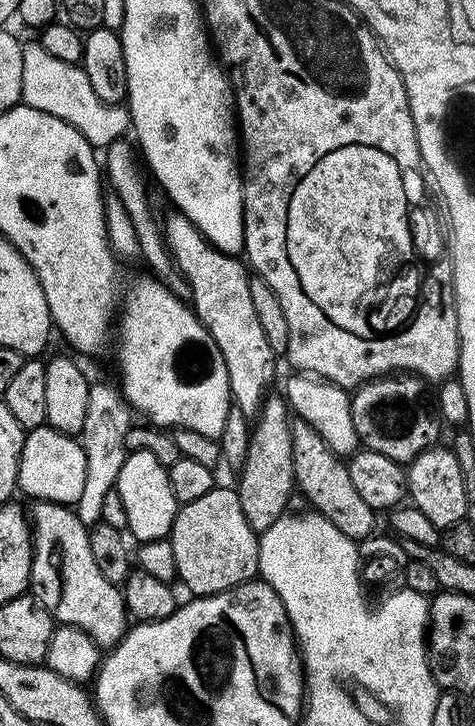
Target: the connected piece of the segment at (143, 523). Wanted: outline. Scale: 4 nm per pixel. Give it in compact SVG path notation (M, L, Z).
M128 452L114 490L122 498L122 506L126 506L127 531L130 536L132 532L133 541L162 540L171 533L178 505L174 490L170 490L168 470L160 465L154 454Z

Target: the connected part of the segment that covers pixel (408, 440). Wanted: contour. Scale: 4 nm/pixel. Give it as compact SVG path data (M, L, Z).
M389 374L378 376L375 380L367 380L351 393L352 416L354 430L359 443L378 454L386 454L386 458L394 458L394 462L409 465L412 459L433 447L440 439L442 420L437 413L433 393L428 393L429 385L419 376L411 374Z

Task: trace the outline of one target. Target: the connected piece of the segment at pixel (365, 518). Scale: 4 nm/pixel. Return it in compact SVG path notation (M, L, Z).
M293 415L289 419L291 457L293 459L293 478L295 487L301 492L319 515L326 517L346 538L357 542L366 539L377 531L377 509L366 506L366 502L354 490L354 482L350 482L348 465L338 453L326 444L322 435L314 430L314 426L302 417Z

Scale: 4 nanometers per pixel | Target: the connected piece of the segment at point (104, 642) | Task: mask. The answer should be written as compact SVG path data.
M38 500L30 508L30 527L32 529L32 579L31 595L40 601L51 614L53 621L61 625L69 624L86 634L101 650L111 649L124 636L130 627L128 609L124 607L124 593L117 585L102 578L102 570L94 562L90 551L90 528L83 525L71 507L51 504L49 500Z

